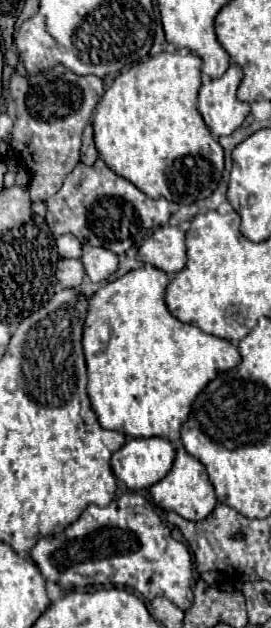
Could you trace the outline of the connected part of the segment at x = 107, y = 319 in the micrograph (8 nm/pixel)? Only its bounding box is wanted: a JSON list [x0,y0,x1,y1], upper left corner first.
[83,266,241,440]

